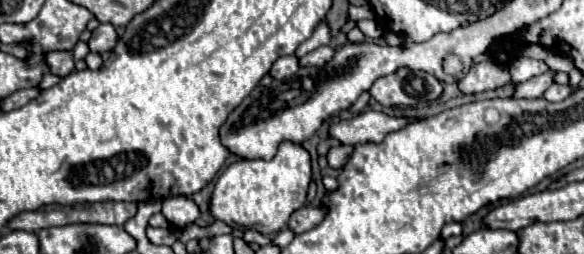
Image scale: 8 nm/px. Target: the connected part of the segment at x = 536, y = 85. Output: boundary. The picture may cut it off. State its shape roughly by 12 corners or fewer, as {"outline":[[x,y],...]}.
{"outline":[[552,70],[516,84],[516,98],[540,98],[554,82]]}

